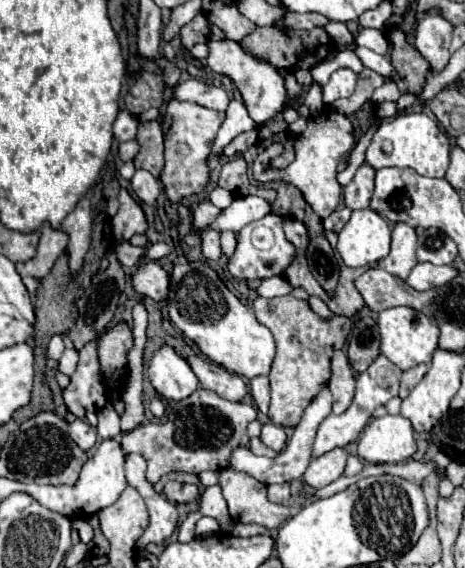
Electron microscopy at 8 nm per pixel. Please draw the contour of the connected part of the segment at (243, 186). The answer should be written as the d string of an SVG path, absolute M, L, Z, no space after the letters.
M235 157L231 161L227 161L221 169L219 175L219 187L231 191L235 197L245 197L245 195L257 195L263 197L267 203L275 201L275 191L273 189L263 189L263 187L255 187L249 185L247 179L247 163L243 157Z

